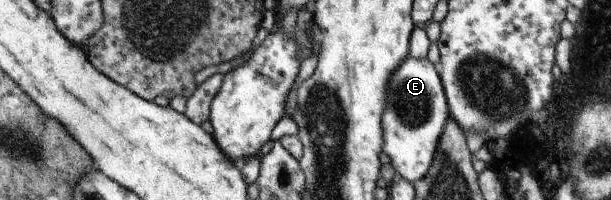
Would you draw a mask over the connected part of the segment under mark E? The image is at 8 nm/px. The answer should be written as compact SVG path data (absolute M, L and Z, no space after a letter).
M408 55L398 64L396 72L388 76L386 106L380 118L382 151L390 159L394 173L408 184L414 184L426 175L448 113L440 78L426 58L416 60Z

